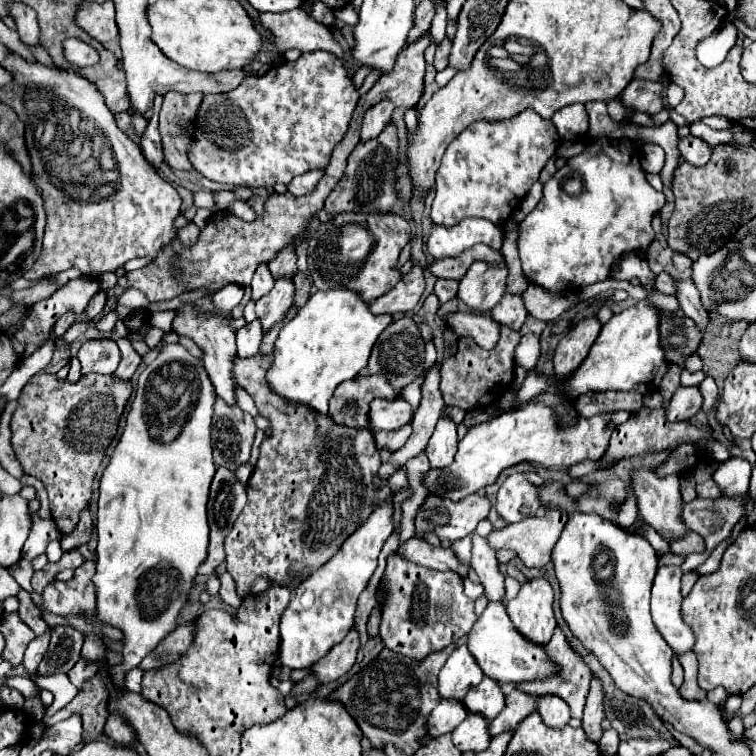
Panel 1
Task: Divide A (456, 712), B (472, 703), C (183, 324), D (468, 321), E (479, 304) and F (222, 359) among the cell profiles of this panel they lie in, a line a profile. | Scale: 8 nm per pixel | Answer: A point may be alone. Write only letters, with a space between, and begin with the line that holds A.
A
B
C F
D
E

